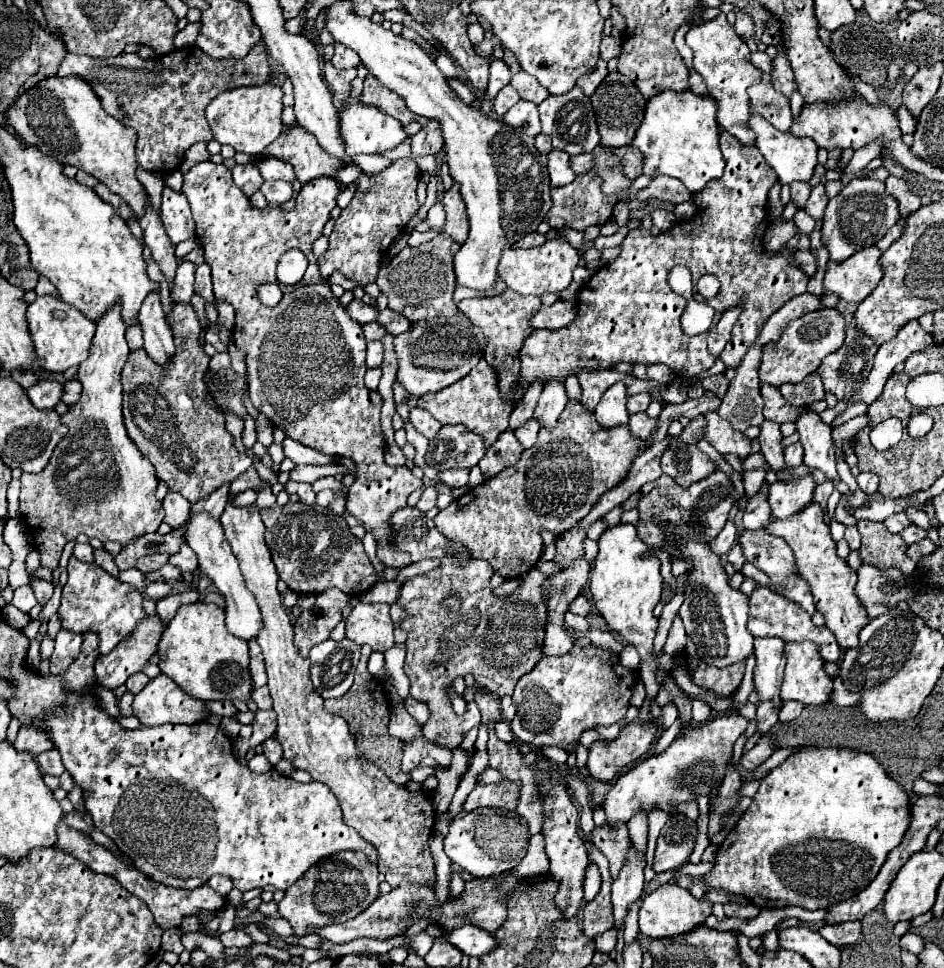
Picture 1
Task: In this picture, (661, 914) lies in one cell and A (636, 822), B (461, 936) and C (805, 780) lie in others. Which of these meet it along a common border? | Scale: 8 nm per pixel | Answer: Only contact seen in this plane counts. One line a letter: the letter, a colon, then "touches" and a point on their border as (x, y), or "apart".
A: apart
B: apart
C: touches (695, 897)

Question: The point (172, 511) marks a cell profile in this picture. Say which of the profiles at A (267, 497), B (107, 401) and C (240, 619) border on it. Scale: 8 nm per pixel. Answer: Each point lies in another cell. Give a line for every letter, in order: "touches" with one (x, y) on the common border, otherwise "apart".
A: apart
B: touches (162, 510)
C: touches (186, 519)

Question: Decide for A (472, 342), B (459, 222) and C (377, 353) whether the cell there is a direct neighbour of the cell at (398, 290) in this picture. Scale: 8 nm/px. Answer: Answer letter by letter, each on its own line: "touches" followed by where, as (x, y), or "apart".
A: touches (435, 317)
B: touches (451, 237)
C: apart

